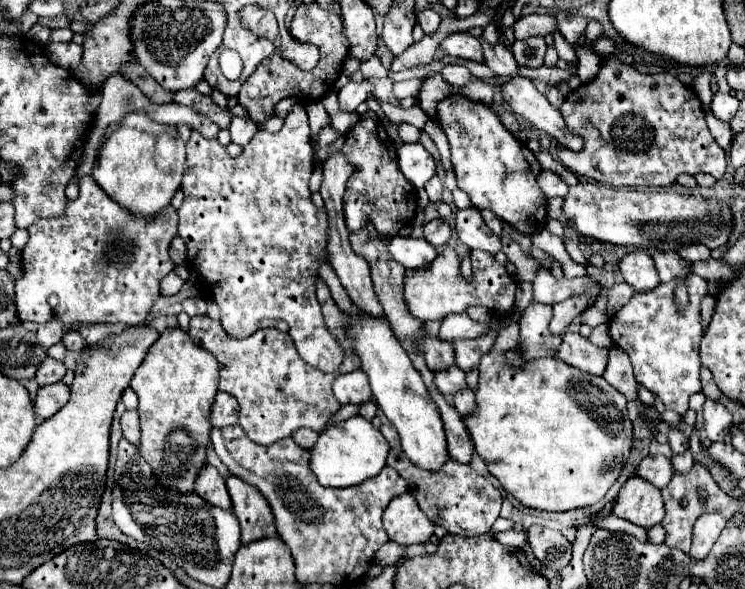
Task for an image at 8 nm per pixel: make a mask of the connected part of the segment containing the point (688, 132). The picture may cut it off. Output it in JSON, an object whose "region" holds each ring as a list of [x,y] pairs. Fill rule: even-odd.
{"region":[[[611,56],[611,58],[605,58],[605,60],[603,60],[599,74],[597,74],[589,84],[583,84],[579,90],[573,90],[573,92],[567,94],[567,98],[565,98],[565,102],[563,102],[563,106],[561,106],[559,110],[561,110],[561,114],[563,114],[563,118],[565,118],[565,124],[567,124],[569,134],[581,134],[581,138],[583,138],[583,142],[585,142],[583,150],[579,150],[579,152],[565,150],[565,146],[561,146],[561,144],[557,146],[559,162],[561,162],[563,166],[567,166],[571,172],[579,174],[579,176],[587,176],[587,178],[593,178],[593,180],[597,180],[597,182],[601,182],[601,184],[609,184],[609,186],[655,186],[655,188],[661,188],[661,186],[671,186],[671,184],[675,184],[679,174],[691,174],[691,176],[695,176],[695,174],[705,172],[705,174],[715,176],[717,180],[725,174],[725,166],[727,166],[727,164],[725,164],[725,158],[727,158],[727,156],[725,156],[725,150],[723,150],[723,148],[715,142],[715,138],[711,136],[711,132],[709,132],[709,128],[707,128],[707,122],[705,122],[705,112],[703,112],[703,108],[701,108],[701,102],[699,102],[697,94],[695,94],[691,88],[687,88],[685,84],[681,84],[681,82],[679,82],[675,76],[671,76],[671,74],[653,74],[653,76],[649,76],[649,74],[639,74],[639,72],[635,72],[631,66],[621,64],[615,56]]]}

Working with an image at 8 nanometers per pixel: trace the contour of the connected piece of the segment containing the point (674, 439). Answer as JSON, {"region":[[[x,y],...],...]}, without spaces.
{"region":[[[671,432],[669,434],[669,446],[673,450],[673,454],[683,454],[687,450],[687,438],[681,432]]]}

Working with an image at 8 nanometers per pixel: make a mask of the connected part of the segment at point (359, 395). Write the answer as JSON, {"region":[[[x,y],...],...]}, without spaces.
{"region":[[[353,370],[351,374],[337,376],[333,382],[333,394],[339,404],[365,404],[371,400],[369,378],[361,370]]]}

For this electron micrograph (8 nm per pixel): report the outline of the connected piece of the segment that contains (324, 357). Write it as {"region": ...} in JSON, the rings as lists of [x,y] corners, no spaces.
{"region":[[[295,104],[293,110],[287,114],[287,118],[283,120],[283,128],[275,134],[259,130],[251,142],[243,148],[241,156],[231,158],[225,150],[225,146],[221,146],[215,138],[213,140],[205,140],[201,138],[201,134],[191,132],[191,138],[187,142],[187,170],[181,182],[181,190],[185,194],[183,206],[179,208],[179,236],[185,240],[187,244],[187,254],[189,254],[189,262],[191,266],[199,272],[199,276],[207,282],[207,286],[211,288],[211,294],[217,298],[219,308],[221,308],[221,324],[227,330],[227,334],[235,336],[235,338],[245,338],[249,334],[253,334],[259,328],[259,322],[263,318],[273,318],[273,320],[285,320],[289,324],[289,334],[295,342],[295,348],[299,352],[299,356],[313,368],[327,372],[327,374],[335,374],[341,366],[343,360],[343,350],[339,348],[339,344],[335,342],[335,338],[327,332],[323,316],[321,316],[321,308],[319,302],[315,298],[315,276],[317,276],[317,266],[321,260],[327,260],[327,252],[325,252],[325,244],[327,244],[327,214],[323,208],[315,208],[311,202],[311,192],[309,192],[309,178],[313,172],[313,148],[311,148],[311,138],[309,138],[309,118],[307,118],[307,110],[303,104]]]}

